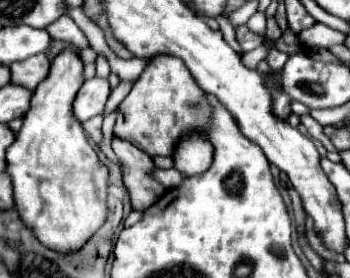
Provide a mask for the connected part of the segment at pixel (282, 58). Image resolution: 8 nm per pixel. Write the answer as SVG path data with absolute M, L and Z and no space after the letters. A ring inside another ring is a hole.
M271 48L267 56L267 61L271 70L281 70L284 64L286 63L288 57L289 56L287 54L277 51L277 49L275 48Z

